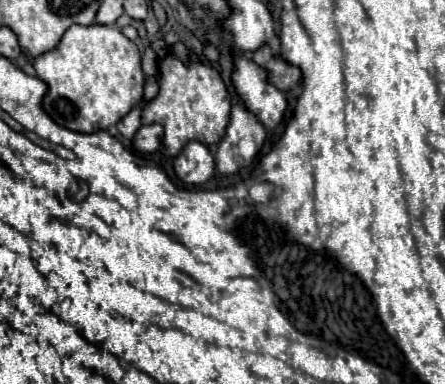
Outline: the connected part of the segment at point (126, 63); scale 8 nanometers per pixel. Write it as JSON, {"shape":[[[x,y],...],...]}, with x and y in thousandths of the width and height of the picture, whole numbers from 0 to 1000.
{"shape":[[[160,65],[128,128],[74,154],[83,201],[106,216],[97,284],[137,331],[182,346],[245,336],[321,253],[317,138],[299,107],[245,65]]]}

